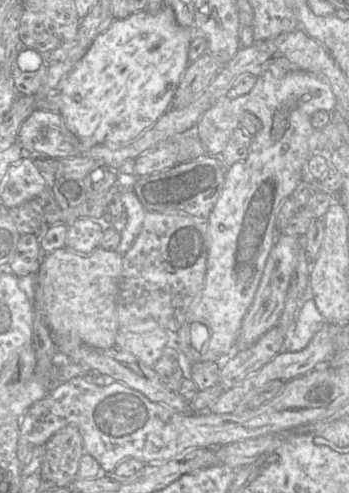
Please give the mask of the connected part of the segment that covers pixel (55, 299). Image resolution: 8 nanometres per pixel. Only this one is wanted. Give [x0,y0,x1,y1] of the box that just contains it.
[36,247,123,347]

